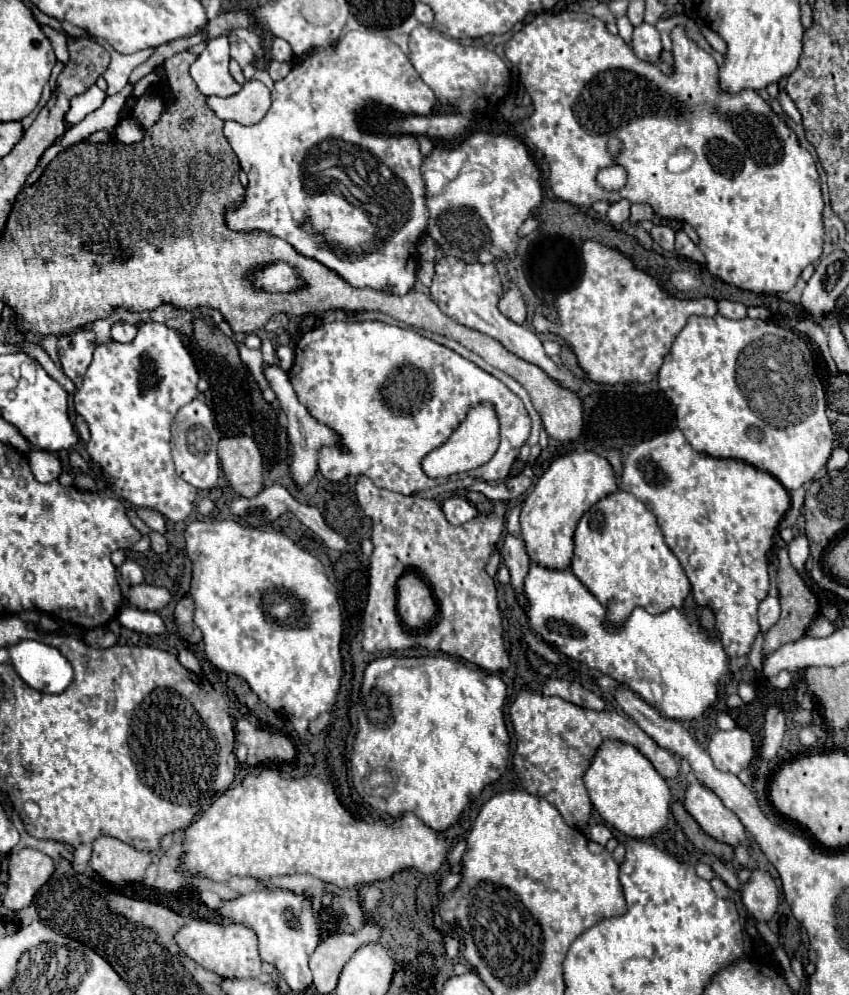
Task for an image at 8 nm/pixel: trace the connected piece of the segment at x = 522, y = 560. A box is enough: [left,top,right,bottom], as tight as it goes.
[501,533,531,603]

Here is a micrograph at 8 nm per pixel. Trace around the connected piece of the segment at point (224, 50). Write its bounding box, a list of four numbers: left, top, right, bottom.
[191,35,237,97]

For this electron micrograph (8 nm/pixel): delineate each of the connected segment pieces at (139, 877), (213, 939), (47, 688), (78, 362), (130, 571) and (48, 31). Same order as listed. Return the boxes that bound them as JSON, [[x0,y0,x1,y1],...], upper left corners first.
[[89,837,149,887],[175,919,261,979],[9,639,73,693],[57,329,95,385],[117,559,143,585],[41,25,69,61]]

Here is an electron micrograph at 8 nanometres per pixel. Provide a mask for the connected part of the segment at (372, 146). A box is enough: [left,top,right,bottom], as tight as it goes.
[223,31,437,295]

